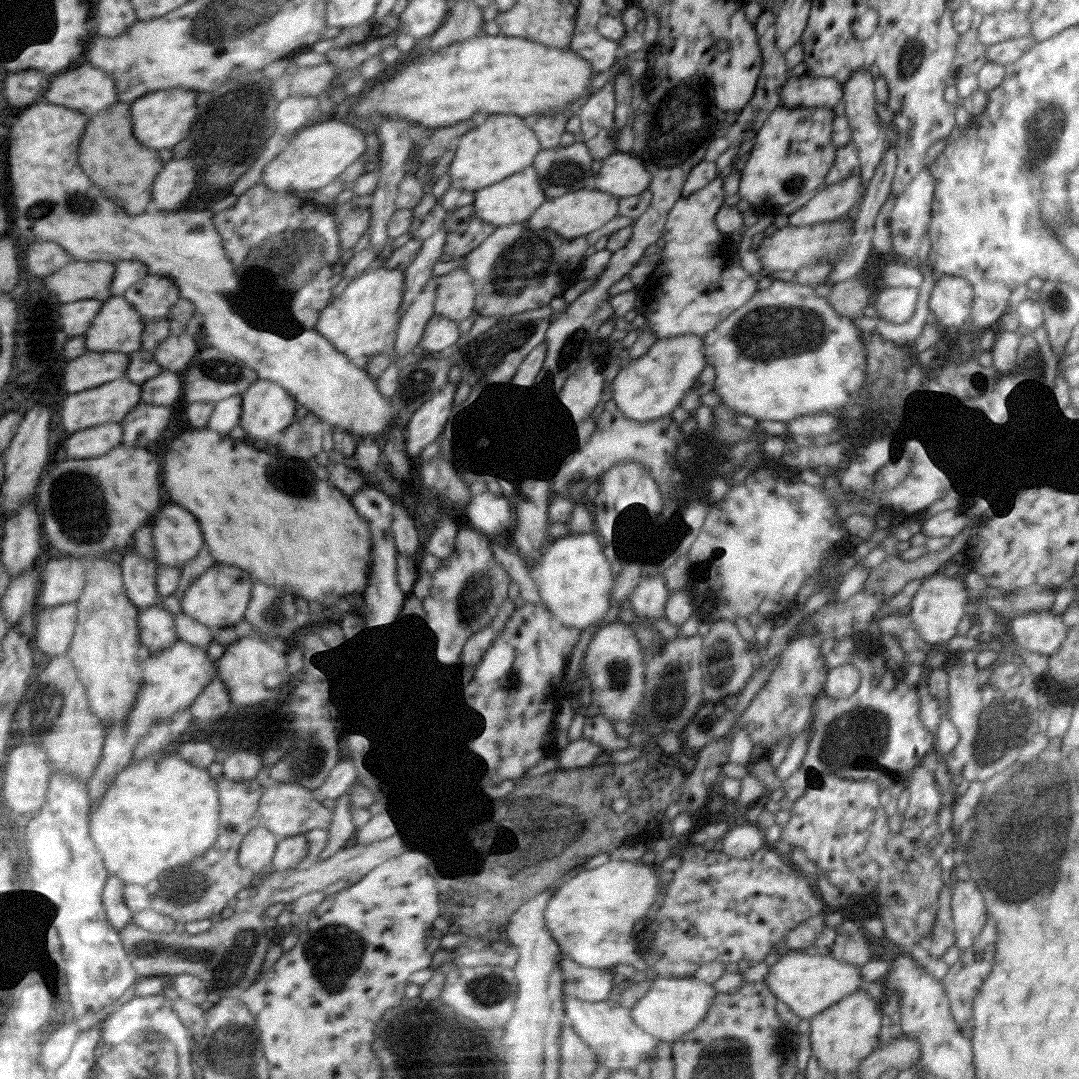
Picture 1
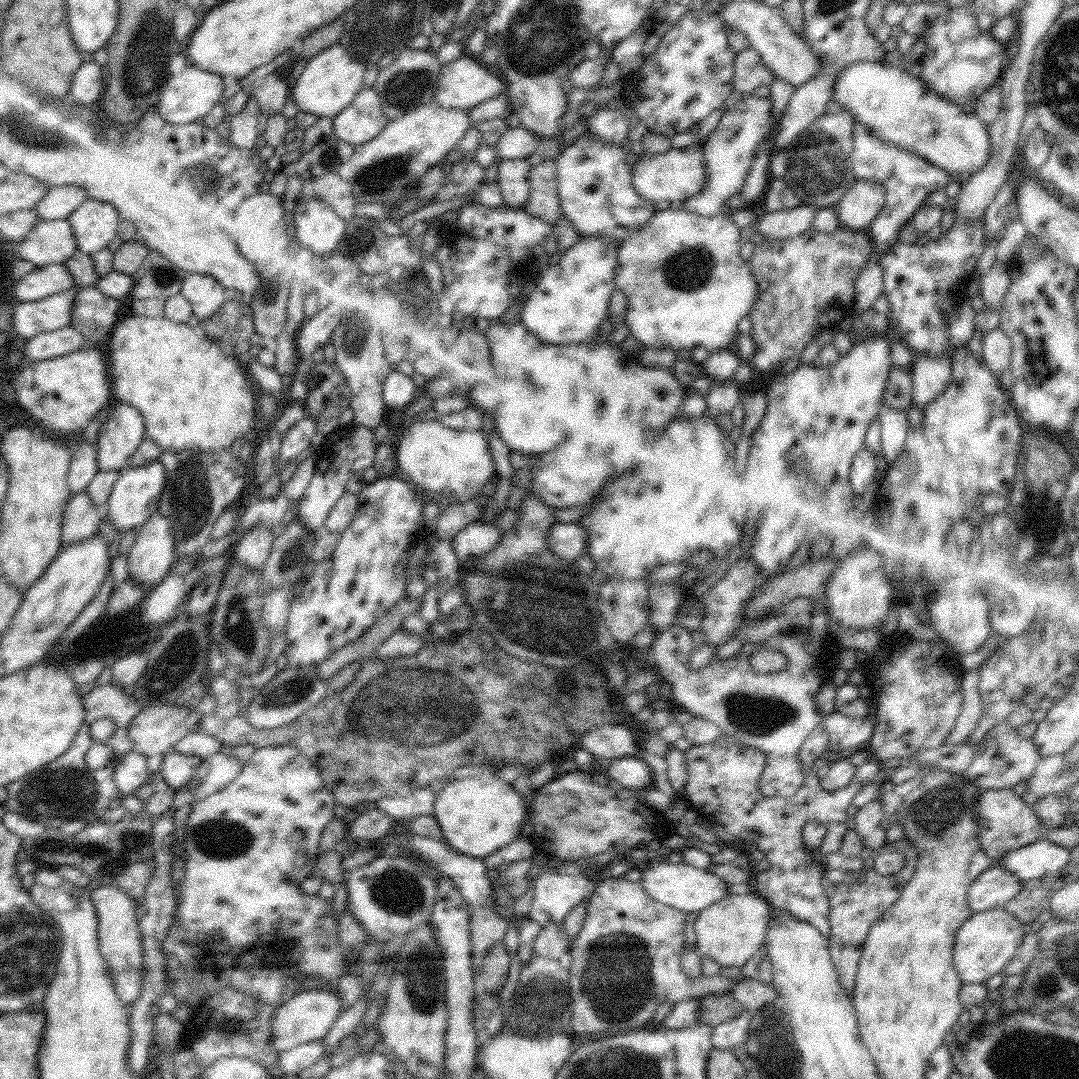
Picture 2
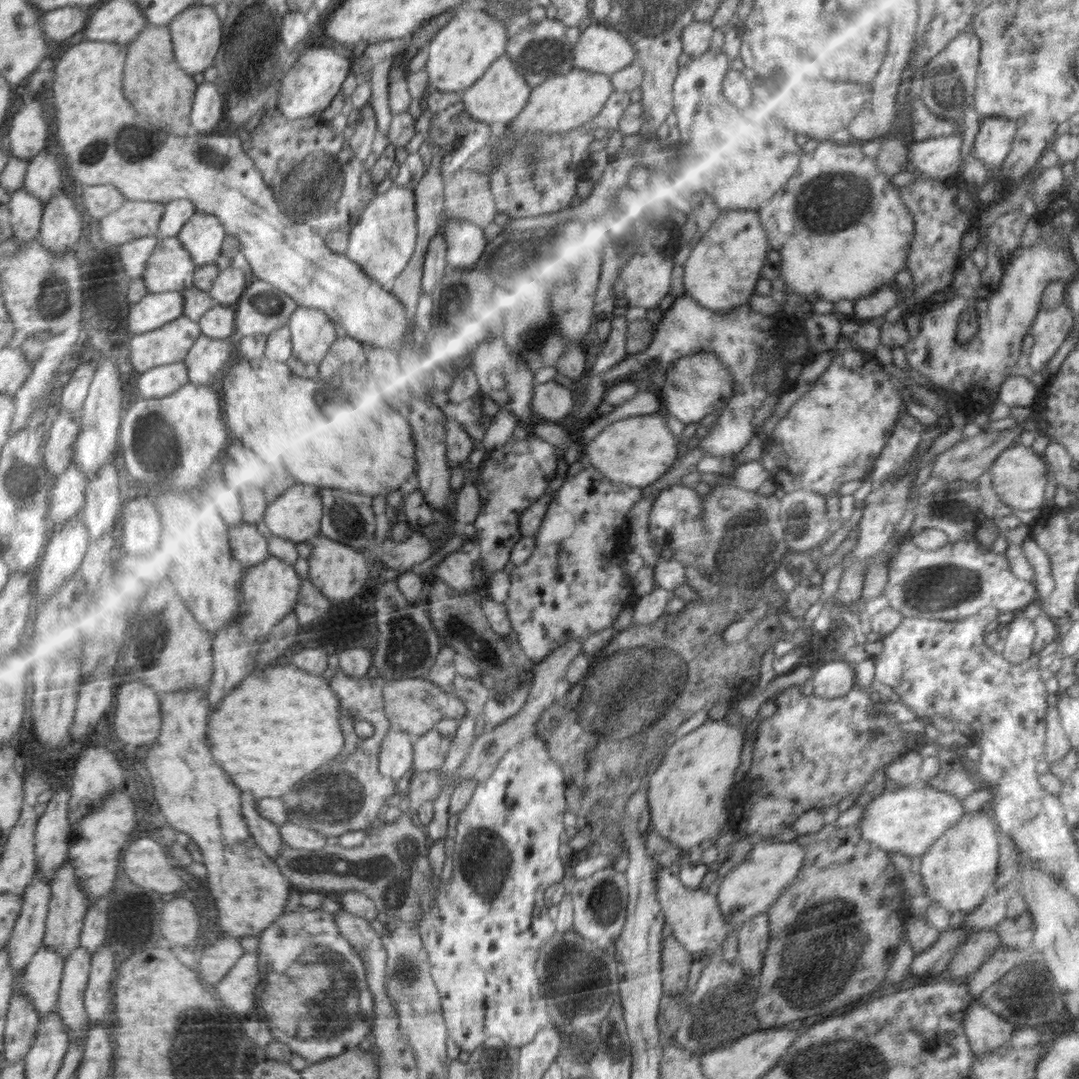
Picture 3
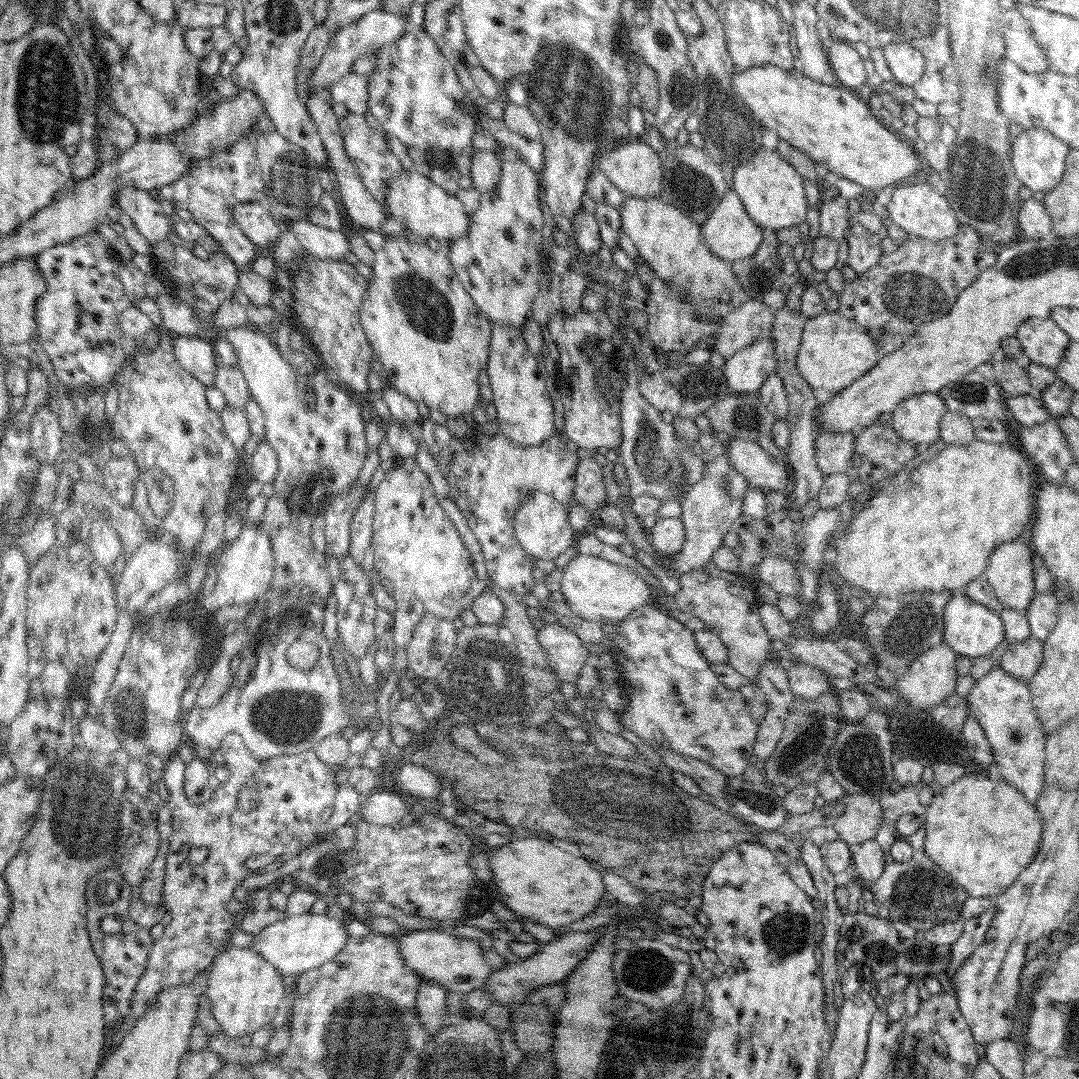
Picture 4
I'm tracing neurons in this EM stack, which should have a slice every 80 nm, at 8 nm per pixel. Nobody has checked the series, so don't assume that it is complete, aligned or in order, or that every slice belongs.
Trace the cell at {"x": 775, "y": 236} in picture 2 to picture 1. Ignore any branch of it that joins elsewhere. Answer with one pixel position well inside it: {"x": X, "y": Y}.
{"x": 895, "y": 305}

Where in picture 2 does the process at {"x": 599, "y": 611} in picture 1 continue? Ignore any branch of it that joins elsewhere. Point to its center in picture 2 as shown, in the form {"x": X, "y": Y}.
{"x": 437, "y": 457}

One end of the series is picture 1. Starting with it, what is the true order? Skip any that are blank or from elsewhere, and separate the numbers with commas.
1, 3, 4, 2

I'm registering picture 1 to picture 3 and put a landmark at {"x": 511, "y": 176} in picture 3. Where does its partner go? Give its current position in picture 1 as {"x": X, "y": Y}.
{"x": 496, "y": 275}

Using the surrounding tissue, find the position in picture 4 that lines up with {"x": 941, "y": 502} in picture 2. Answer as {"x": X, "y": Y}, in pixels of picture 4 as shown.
{"x": 185, "y": 463}

